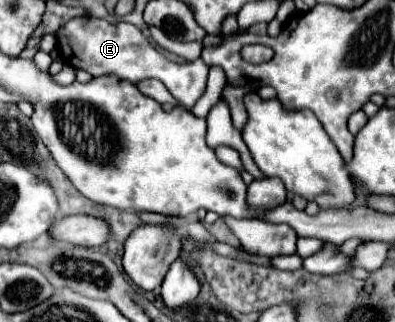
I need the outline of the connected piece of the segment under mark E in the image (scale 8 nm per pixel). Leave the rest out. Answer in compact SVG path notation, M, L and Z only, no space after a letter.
M73 18L65 26L61 26L55 34L59 40L59 52L63 62L73 68L85 70L91 76L111 74L117 76L119 80L129 80L133 84L145 78L157 78L165 84L165 88L173 94L173 98L187 110L193 108L193 104L205 90L209 68L201 60L195 60L191 64L171 62L161 52L157 52L141 34L141 30L133 24L127 22L111 24L99 18Z

